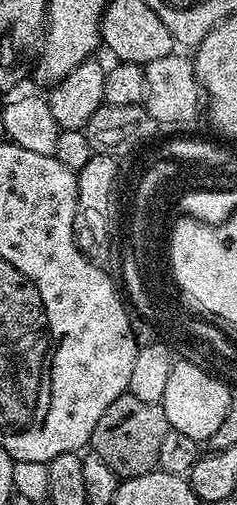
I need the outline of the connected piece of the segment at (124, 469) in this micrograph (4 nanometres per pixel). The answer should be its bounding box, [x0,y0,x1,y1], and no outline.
[90,394,169,480]

